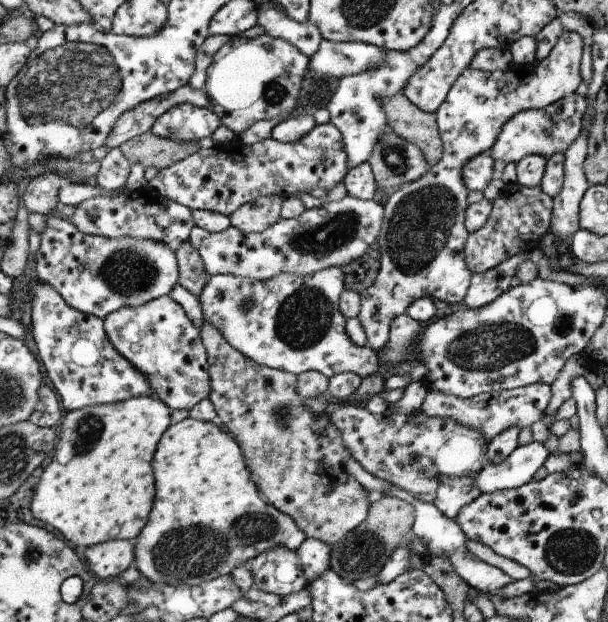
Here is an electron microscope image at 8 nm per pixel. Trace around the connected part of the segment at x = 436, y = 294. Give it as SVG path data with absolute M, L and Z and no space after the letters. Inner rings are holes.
M564 29L550 53L540 61L536 60L526 66L514 65L508 70L496 70L494 73L470 67L458 78L449 97L435 113L445 149L442 159L424 177L405 183L384 203L385 218L378 241L382 253L381 268L375 284L361 295L361 312L358 317L368 334L368 346L377 352L382 351L389 342L394 319L406 314L409 307L420 298L431 297L444 304L465 301L474 273L465 258L465 245L471 233L466 225L470 189L466 185L463 170L472 159L493 149L505 125L516 114L546 107L576 92L576 87L581 85L578 73L580 55L582 37Z

